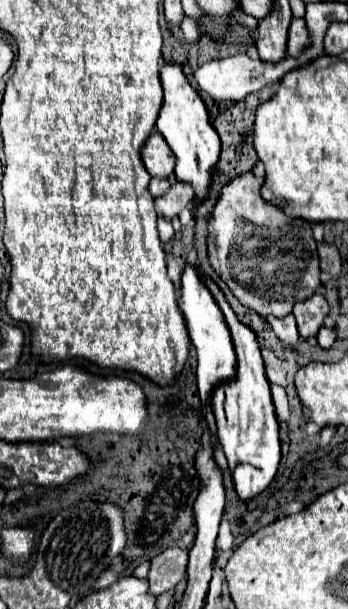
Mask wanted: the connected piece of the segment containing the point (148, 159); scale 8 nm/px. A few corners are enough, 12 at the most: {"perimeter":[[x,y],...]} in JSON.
{"perimeter":[[151,133],[141,161],[151,177],[169,177],[175,157],[161,133]]}

